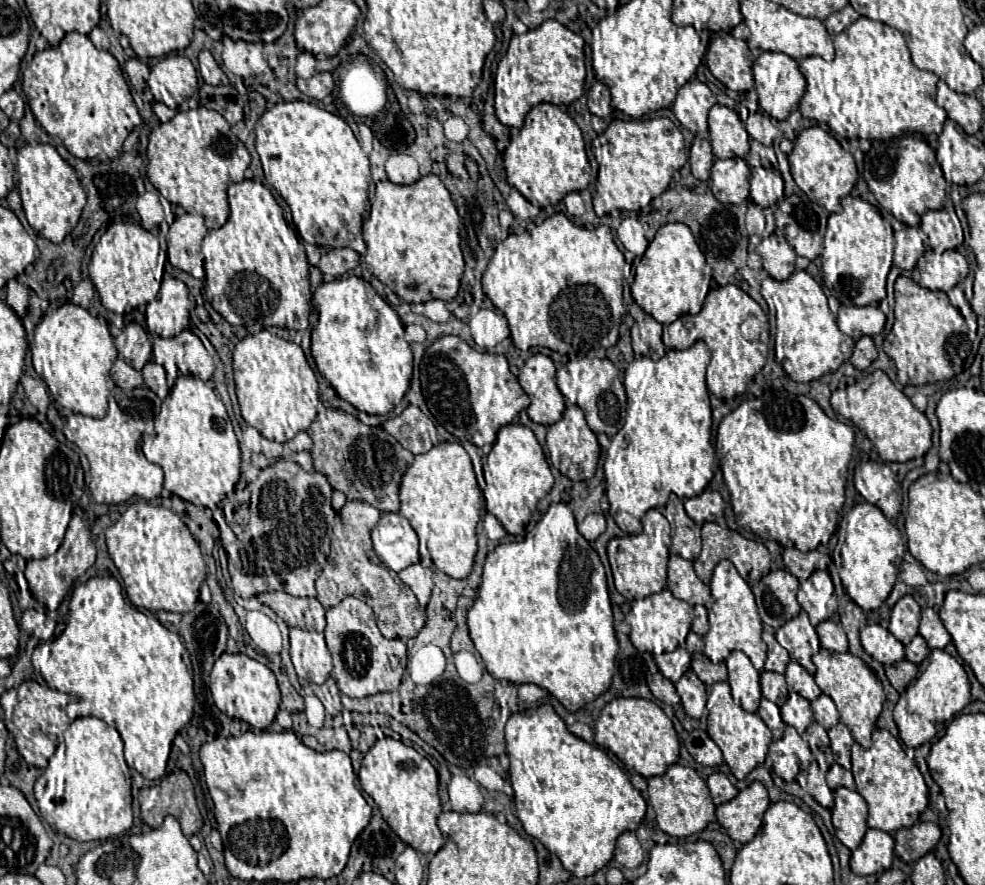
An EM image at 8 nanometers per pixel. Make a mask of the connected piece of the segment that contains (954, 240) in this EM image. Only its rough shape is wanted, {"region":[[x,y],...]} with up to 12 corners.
{"region":[[951,207],[926,211],[920,229],[934,253],[964,240]]}

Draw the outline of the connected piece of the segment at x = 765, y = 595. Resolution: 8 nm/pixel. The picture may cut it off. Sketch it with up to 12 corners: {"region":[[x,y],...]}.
{"region":[[772,571],[752,585],[760,617],[778,629],[800,613],[798,579]]}

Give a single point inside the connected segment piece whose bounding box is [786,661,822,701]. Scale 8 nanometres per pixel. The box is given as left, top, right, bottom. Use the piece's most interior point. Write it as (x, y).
(797, 677)

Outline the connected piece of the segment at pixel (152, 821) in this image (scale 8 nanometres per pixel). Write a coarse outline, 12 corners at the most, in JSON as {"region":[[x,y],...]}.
{"region":[[184,771],[140,791],[142,821],[174,815],[186,837],[202,827]]}

